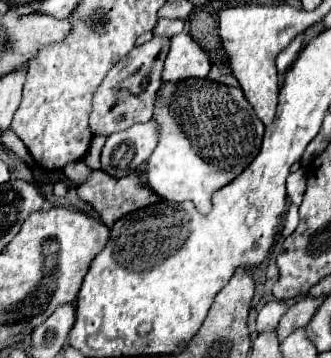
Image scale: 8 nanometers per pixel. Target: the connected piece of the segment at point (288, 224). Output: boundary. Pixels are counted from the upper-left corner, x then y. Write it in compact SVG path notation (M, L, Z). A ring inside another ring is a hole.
M290 204L284 216L283 227L281 229L282 236L287 237L291 235L299 223L299 207Z

